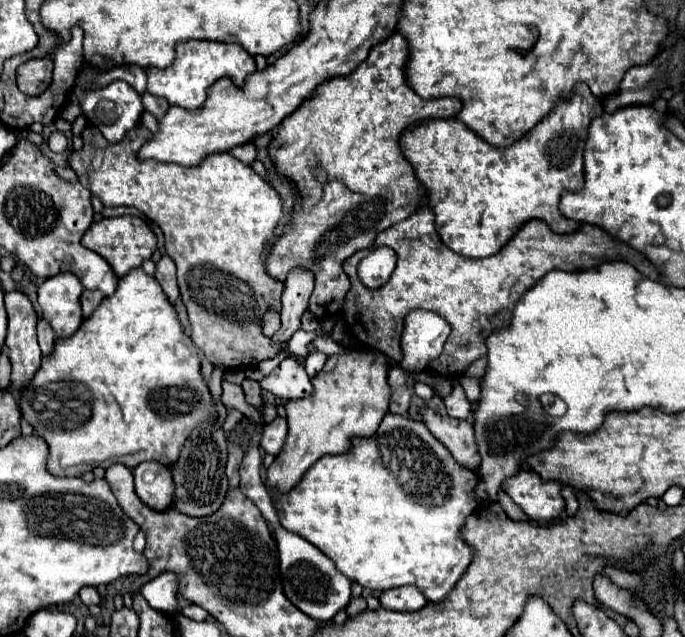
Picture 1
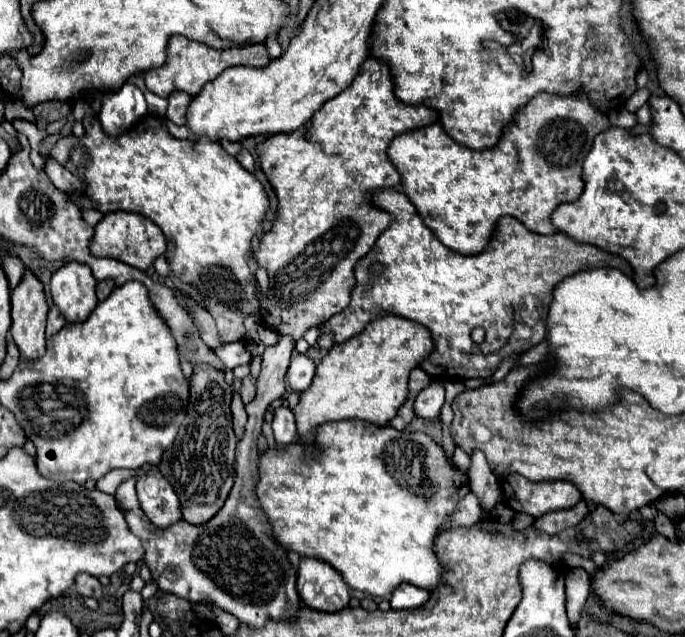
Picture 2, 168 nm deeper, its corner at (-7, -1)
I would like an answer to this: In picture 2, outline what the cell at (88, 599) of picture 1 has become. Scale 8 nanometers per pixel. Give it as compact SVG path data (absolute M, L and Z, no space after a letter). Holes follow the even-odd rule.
M77 574L77 578L75 578L75 588L77 588L77 592L81 594L81 596L93 596L93 598L101 598L101 594L103 594L103 586L101 586L101 582L95 578L95 576L91 576L91 574Z

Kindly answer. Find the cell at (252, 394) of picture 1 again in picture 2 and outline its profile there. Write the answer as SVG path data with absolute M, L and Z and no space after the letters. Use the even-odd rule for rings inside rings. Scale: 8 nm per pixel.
M247 376L241 380L241 390L239 390L243 402L251 402L255 398L255 378L253 376Z

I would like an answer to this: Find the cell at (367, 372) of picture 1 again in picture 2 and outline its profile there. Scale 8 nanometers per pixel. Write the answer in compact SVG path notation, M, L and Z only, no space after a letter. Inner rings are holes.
M383 314L347 342L333 344L317 366L317 374L309 390L301 392L299 404L293 408L299 438L309 440L309 434L317 428L317 424L331 420L361 418L371 424L385 426L397 416L397 410L405 404L405 398L409 398L407 380L411 370L429 358L431 352L433 340L429 330L395 314Z

